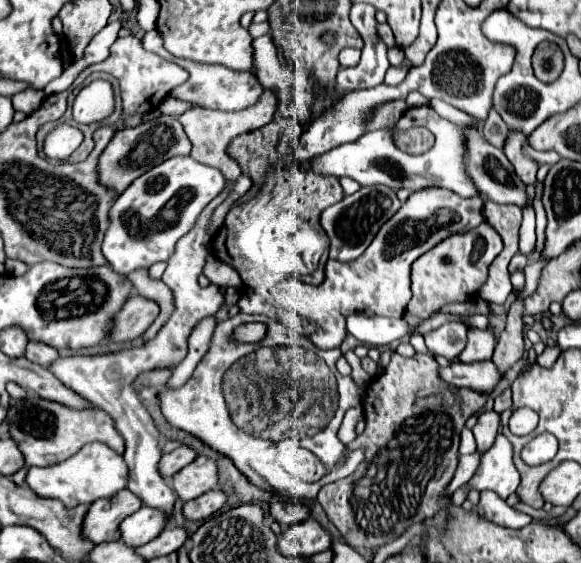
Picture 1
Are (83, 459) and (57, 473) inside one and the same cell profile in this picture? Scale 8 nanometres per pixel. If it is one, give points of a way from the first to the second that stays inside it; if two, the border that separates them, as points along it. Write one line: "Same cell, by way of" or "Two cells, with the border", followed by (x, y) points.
Same cell, by way of (70, 469)

